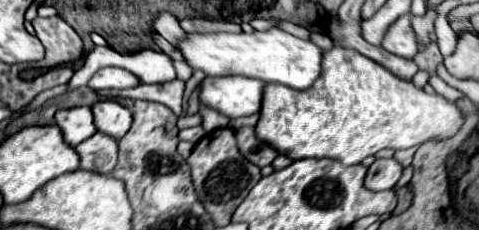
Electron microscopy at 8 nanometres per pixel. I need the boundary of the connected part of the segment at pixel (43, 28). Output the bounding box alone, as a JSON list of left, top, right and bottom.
[26,17,82,69]

